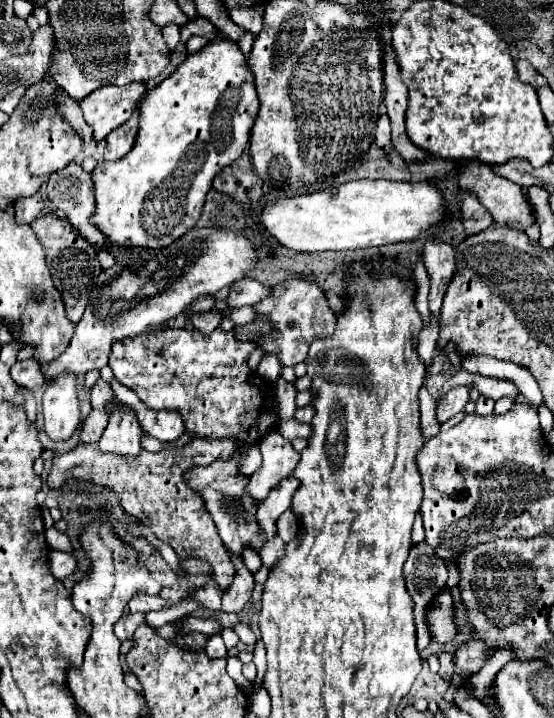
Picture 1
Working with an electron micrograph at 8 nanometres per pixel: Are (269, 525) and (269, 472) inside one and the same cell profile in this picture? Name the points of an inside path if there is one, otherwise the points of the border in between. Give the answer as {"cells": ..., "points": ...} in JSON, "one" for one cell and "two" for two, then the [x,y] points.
{"cells":"two","points":[[258,504],[264,501],[268,493],[282,479],[293,476]]}

